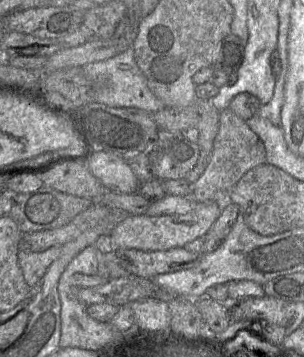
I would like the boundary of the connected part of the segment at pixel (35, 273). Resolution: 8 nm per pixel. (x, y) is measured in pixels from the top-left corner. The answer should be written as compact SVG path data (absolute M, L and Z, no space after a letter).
M20 240L20 248L18 250L18 262L23 273L24 279L27 285L32 289L36 286L36 284L42 279L50 265L59 257L61 253L61 247L55 246L50 247L44 251L33 252L24 247L21 247Z

